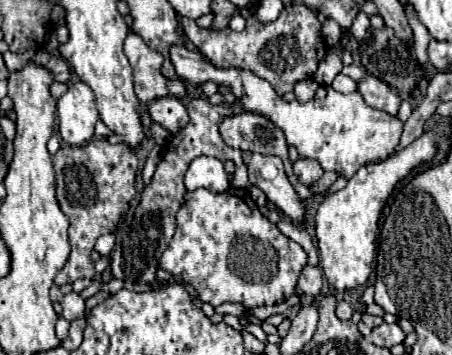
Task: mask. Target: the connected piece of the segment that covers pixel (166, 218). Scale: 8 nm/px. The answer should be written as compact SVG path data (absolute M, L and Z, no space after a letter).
M198 97L198 99L188 101L186 109L190 115L190 123L168 141L168 145L166 145L168 151L162 155L162 161L156 165L152 181L144 187L140 203L134 209L132 221L124 229L118 231L116 245L110 253L112 277L124 281L126 287L134 287L140 281L150 283L156 279L160 255L166 251L166 247L172 241L172 235L176 231L176 211L182 207L184 193L186 193L182 177L184 177L184 171L188 169L188 163L192 163L192 159L200 157L200 155L212 155L220 161L232 159L238 167L238 187L242 187L242 189L250 187L248 171L246 171L246 165L242 161L242 151L228 147L218 135L220 121L228 113L242 111L242 107L240 105L230 105L230 107L228 105L210 105L208 99Z

